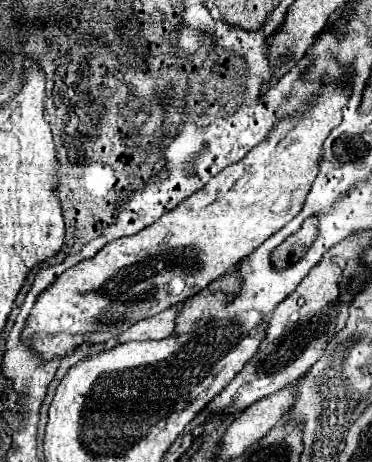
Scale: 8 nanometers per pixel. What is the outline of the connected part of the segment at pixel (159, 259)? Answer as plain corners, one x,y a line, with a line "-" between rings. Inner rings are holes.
334,83
324,85
314,105
310,105
304,113
274,123
268,137
250,149
242,161
222,169
208,181
208,185
184,199
176,209
164,213
156,223
140,233
108,243
96,253
94,259
82,261
80,265
68,269
34,303
32,315
24,329
24,335
32,337
32,347
42,353
42,359
48,361
56,355
66,355
68,349
76,349
84,341
106,343
108,339
124,333
134,321
152,317
186,301
188,297
194,297
214,279
234,269
272,233
282,229
300,213
310,185
318,175
318,163
324,157
324,139
342,123
342,107
348,103
348,99
350,87

